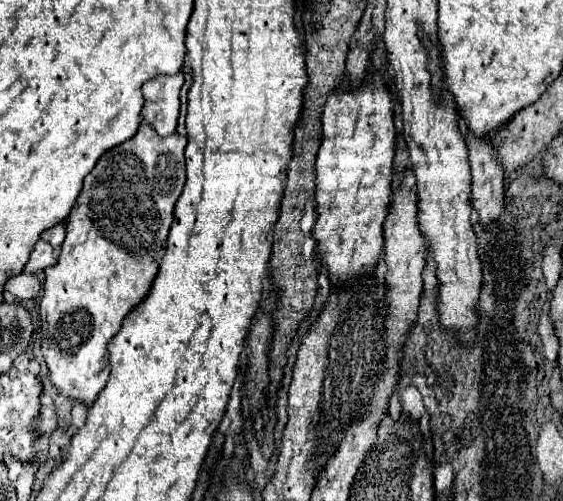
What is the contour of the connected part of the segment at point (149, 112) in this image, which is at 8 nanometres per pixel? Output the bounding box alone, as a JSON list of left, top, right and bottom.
[142,72,184,136]

